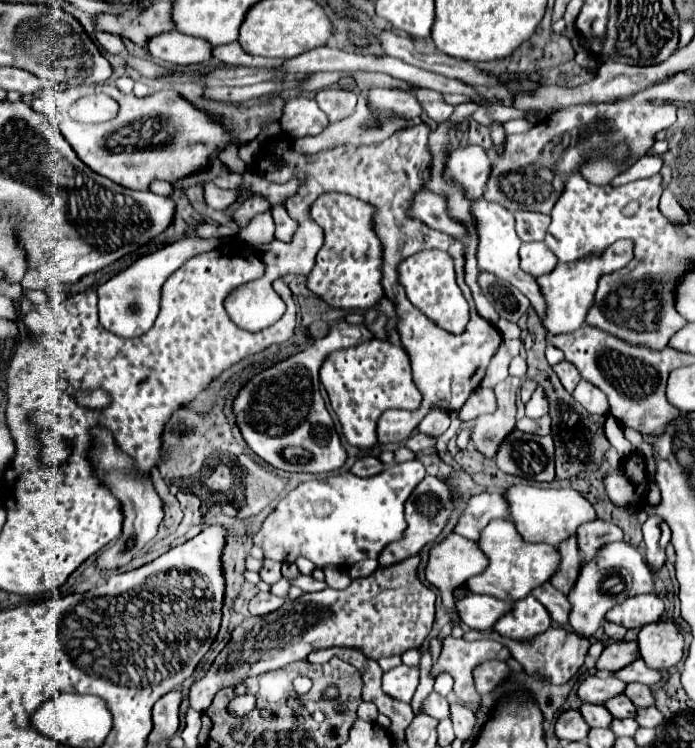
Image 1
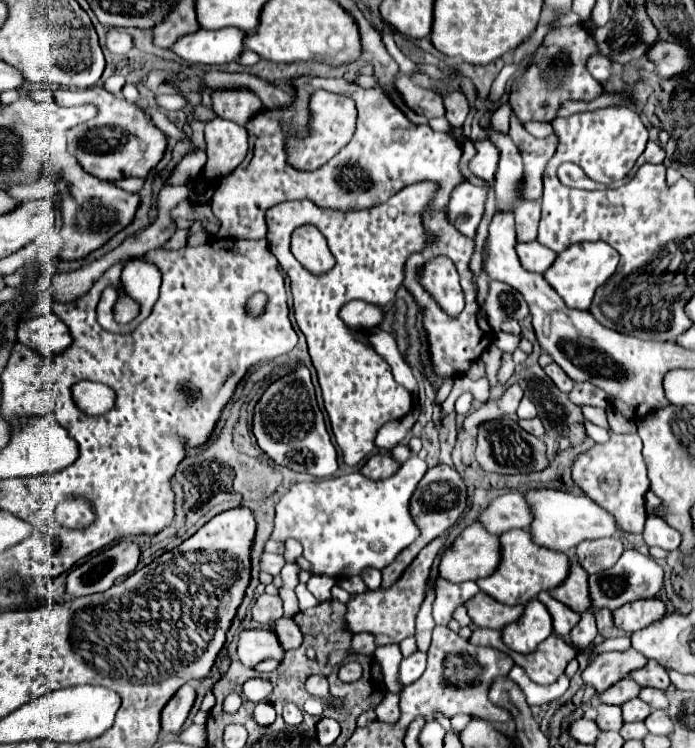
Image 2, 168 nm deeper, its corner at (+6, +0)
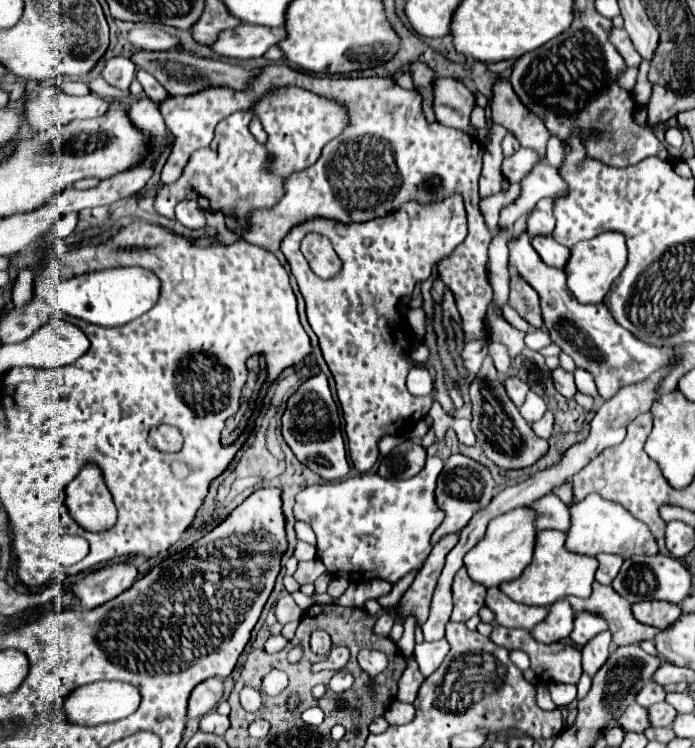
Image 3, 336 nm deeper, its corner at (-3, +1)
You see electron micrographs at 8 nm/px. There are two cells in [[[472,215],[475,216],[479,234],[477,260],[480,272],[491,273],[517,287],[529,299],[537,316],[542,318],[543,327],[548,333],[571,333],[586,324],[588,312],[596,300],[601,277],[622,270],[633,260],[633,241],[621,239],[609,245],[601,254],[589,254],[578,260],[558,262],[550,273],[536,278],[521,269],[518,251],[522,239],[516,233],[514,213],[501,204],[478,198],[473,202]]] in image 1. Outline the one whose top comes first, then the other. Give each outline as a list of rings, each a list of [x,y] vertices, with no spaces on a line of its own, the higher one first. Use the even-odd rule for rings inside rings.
[[[478,198],[473,202],[472,215],[475,216],[479,234],[477,260],[480,272],[491,273],[493,276],[500,277],[501,280],[517,287],[526,299],[529,299],[530,305],[535,309],[537,316],[544,318],[546,302],[537,278],[523,271],[520,266],[518,251],[522,245],[522,239],[516,233],[514,213],[509,212],[501,204]]]
[[[621,239],[609,245],[601,254],[589,254],[578,260],[558,262],[550,273],[537,278],[546,302],[542,324],[546,332],[552,334],[571,333],[586,324],[588,312],[596,300],[596,292],[601,277],[622,270],[633,260],[633,241]]]

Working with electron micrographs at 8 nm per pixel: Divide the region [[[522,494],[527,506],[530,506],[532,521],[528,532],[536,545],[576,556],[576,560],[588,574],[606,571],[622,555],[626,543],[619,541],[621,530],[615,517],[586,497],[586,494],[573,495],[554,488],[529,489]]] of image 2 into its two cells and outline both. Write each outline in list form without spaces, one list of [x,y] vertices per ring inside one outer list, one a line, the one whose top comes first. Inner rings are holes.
[[[536,488],[522,492],[530,506],[532,521],[528,526],[530,537],[536,545],[555,552],[573,555],[577,545],[583,540],[613,537],[621,533],[615,517],[603,509],[598,503],[584,495],[573,495],[568,491],[554,488]]]
[[[616,535],[595,540],[583,540],[577,545],[573,555],[588,574],[606,571],[615,565],[626,547],[626,543],[621,543],[619,538],[619,535]]]

